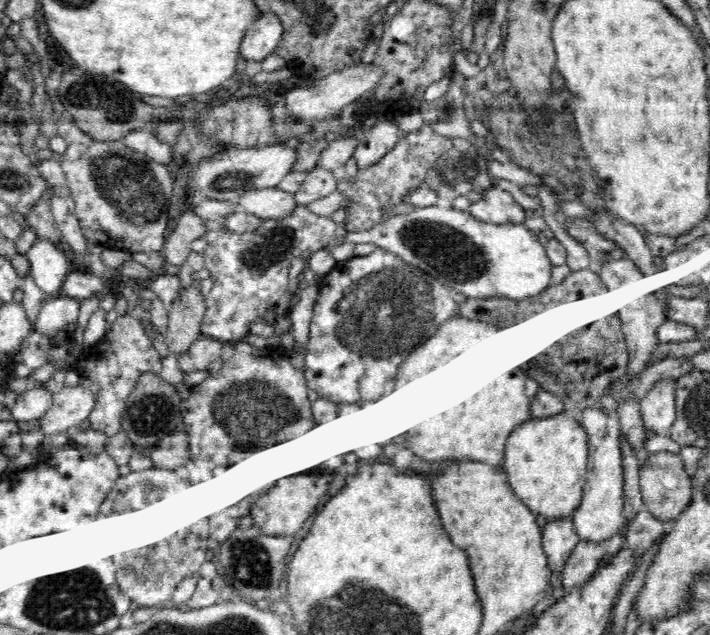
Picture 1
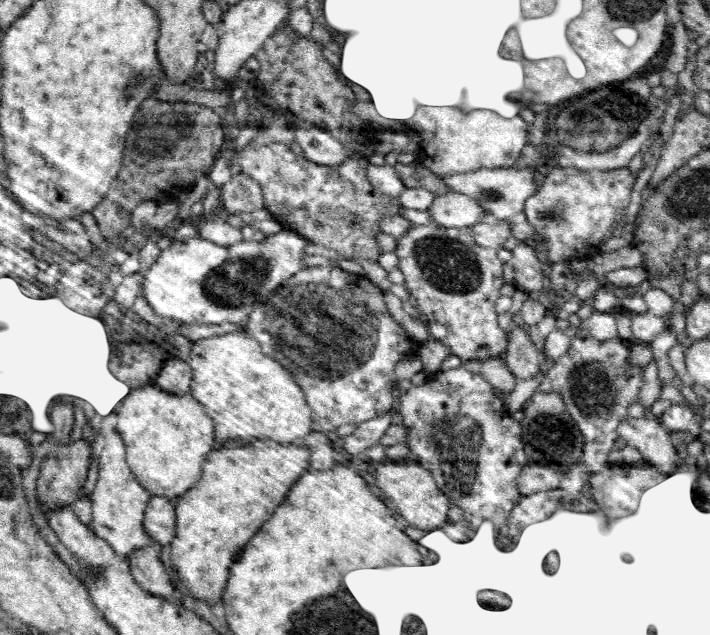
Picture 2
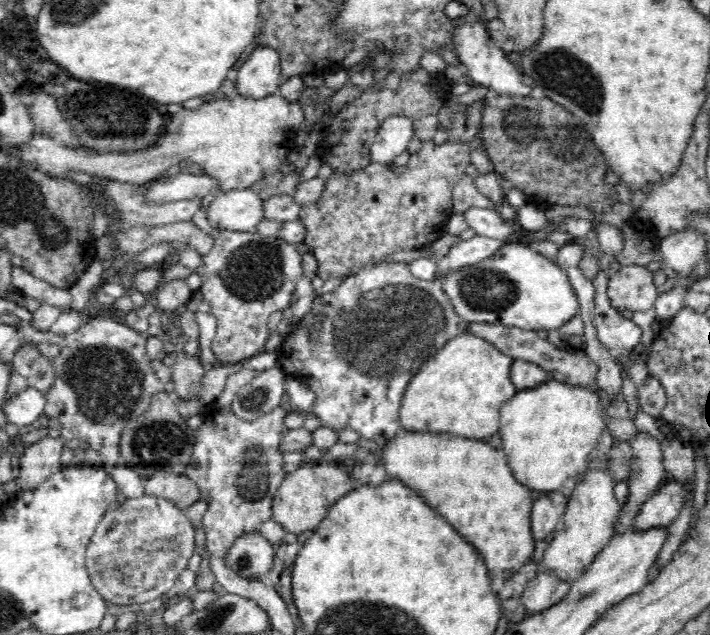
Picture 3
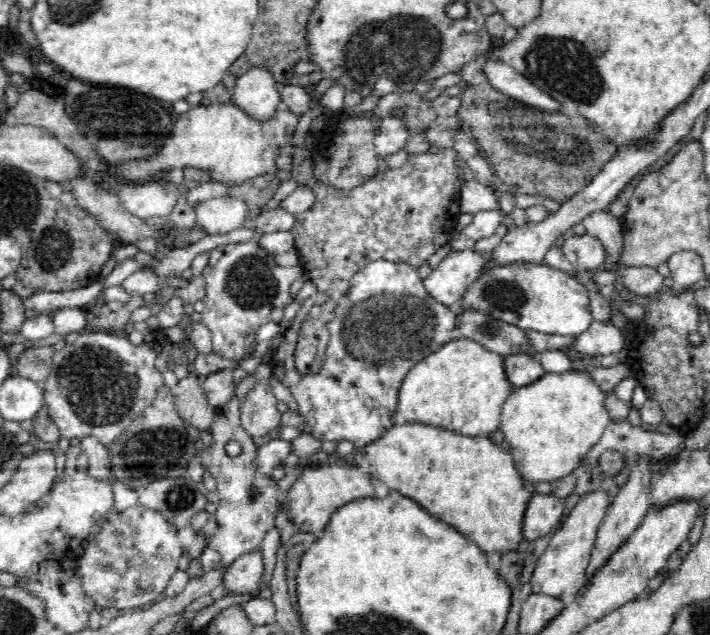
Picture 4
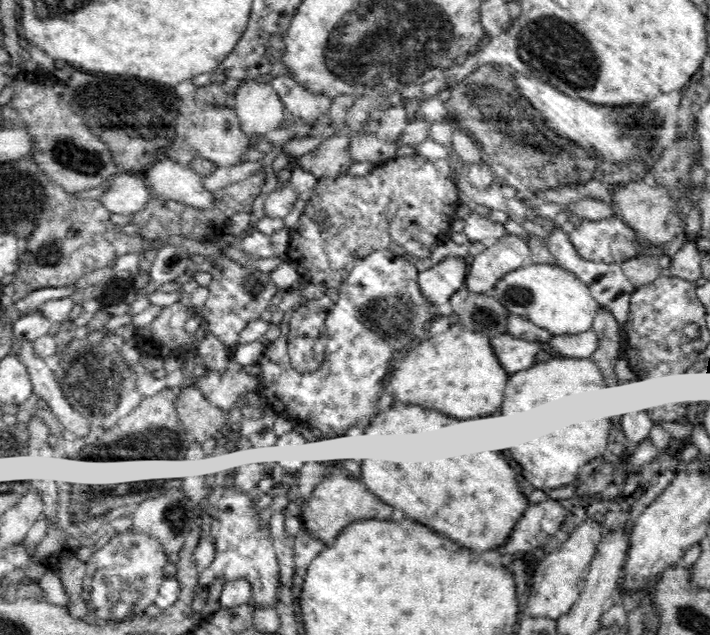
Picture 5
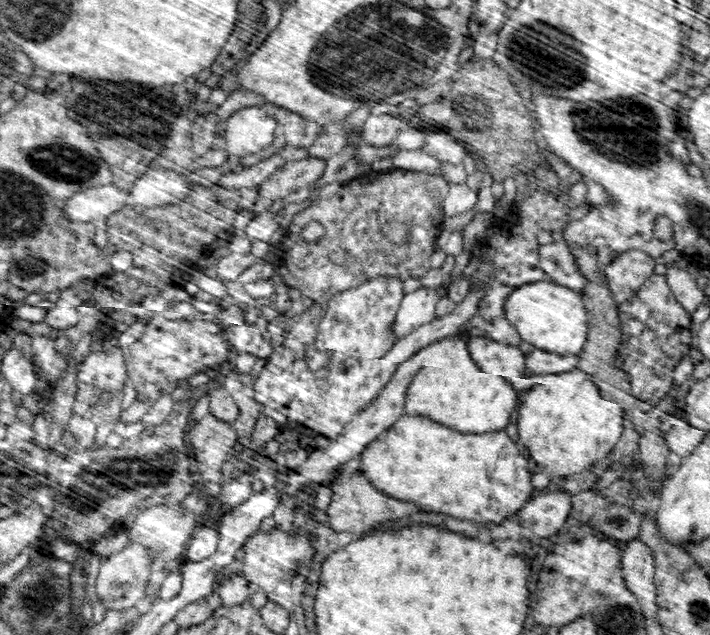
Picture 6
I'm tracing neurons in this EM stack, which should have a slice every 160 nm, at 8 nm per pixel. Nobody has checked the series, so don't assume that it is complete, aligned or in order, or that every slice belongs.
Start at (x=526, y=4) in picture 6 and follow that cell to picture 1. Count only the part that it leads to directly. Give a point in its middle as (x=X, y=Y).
(x=639, y=87)

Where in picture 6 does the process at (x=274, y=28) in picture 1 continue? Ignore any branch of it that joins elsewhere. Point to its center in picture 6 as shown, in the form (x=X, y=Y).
(x=249, y=130)

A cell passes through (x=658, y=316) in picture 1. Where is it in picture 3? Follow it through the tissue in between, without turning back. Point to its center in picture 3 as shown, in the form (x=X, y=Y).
(x=634, y=288)

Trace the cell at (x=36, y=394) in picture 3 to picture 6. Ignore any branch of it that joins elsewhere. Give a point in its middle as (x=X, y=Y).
(x=20, y=371)

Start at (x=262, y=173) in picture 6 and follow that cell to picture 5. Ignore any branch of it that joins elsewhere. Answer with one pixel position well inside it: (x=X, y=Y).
(x=224, y=176)

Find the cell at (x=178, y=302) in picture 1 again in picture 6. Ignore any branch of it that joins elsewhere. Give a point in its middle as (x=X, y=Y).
(x=214, y=440)

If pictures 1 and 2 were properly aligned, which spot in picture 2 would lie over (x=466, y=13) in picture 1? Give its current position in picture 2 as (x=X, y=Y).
(x=236, y=29)

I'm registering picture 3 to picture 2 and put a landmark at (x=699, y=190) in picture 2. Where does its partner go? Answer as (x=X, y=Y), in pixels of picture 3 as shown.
(x=10, y=190)

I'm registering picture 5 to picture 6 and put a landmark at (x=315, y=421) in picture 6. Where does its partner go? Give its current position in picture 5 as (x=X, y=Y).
(x=304, y=411)

